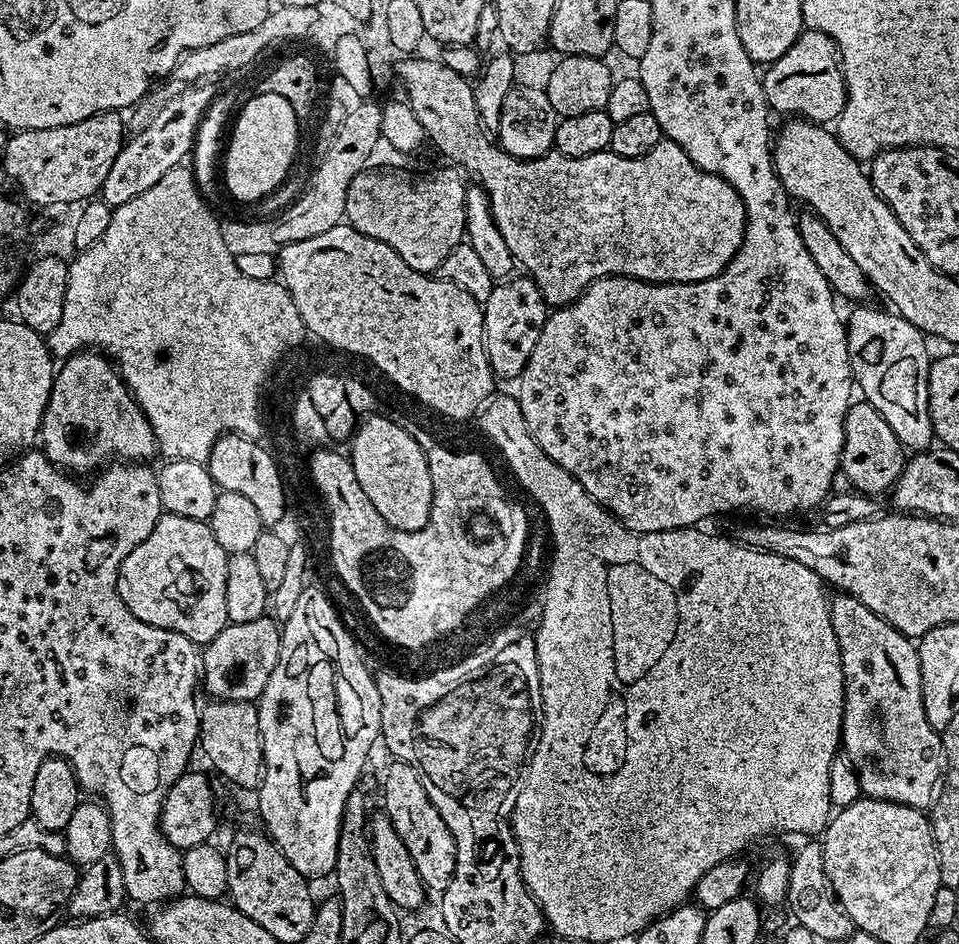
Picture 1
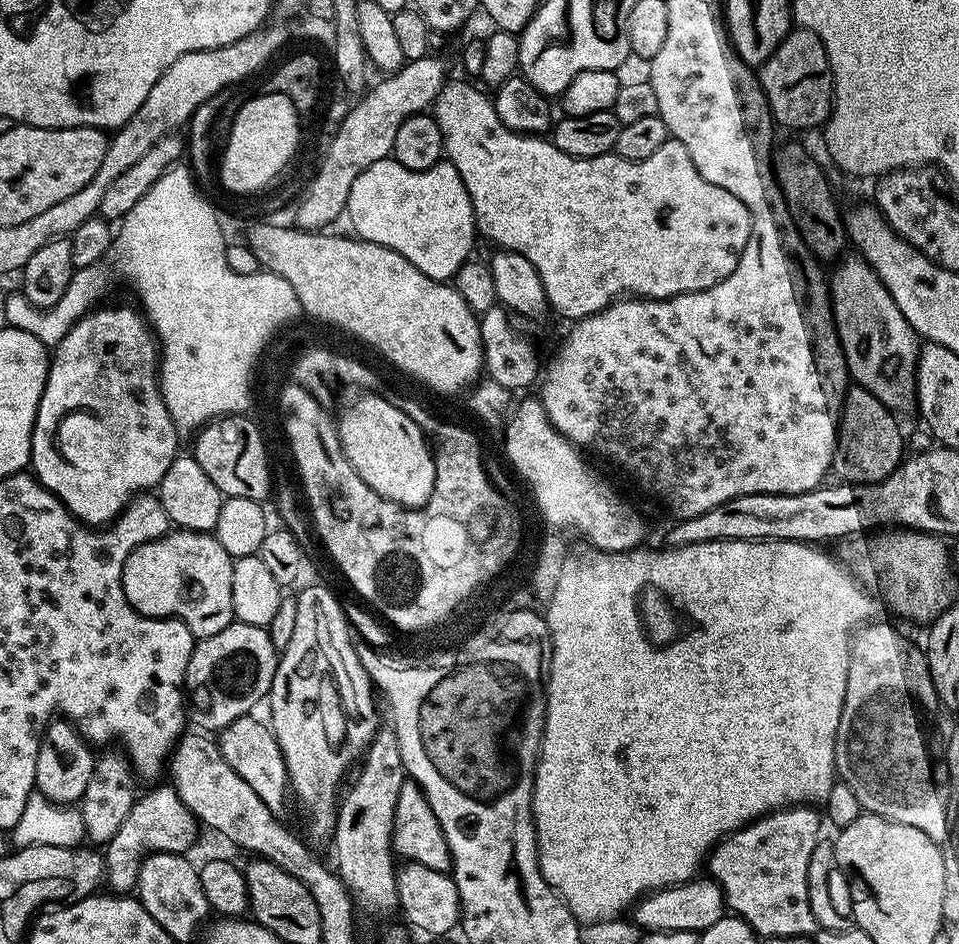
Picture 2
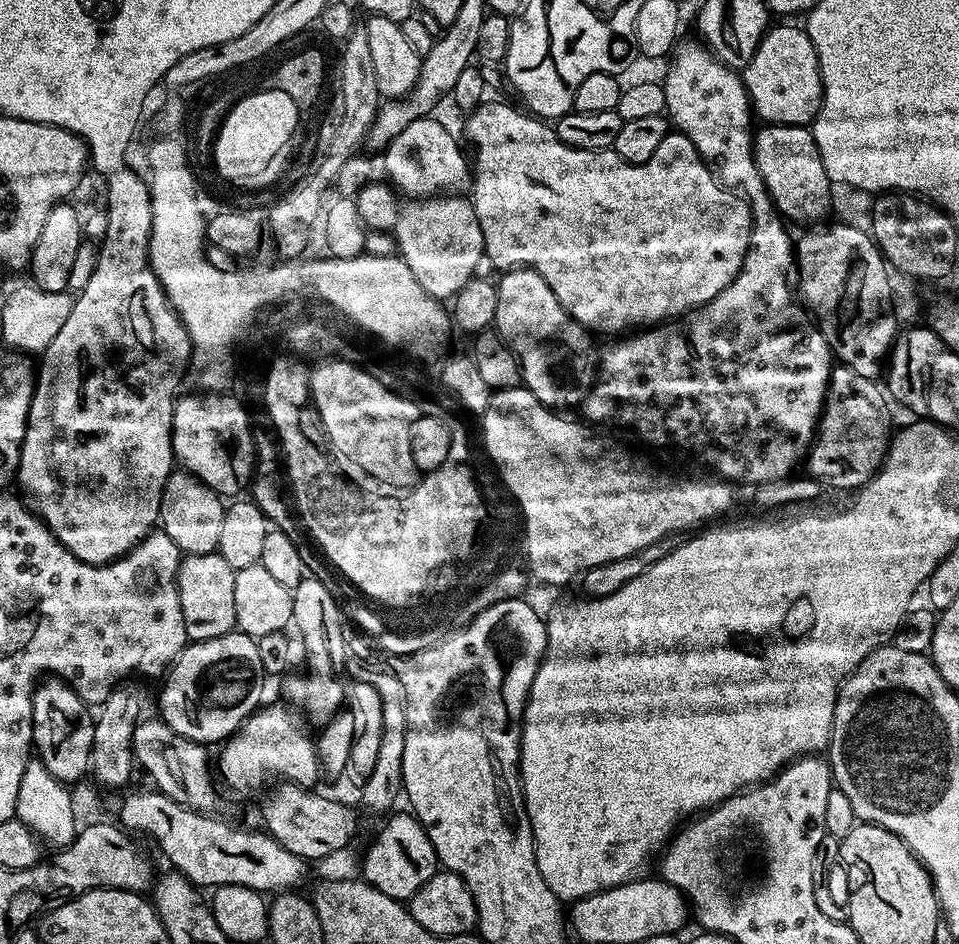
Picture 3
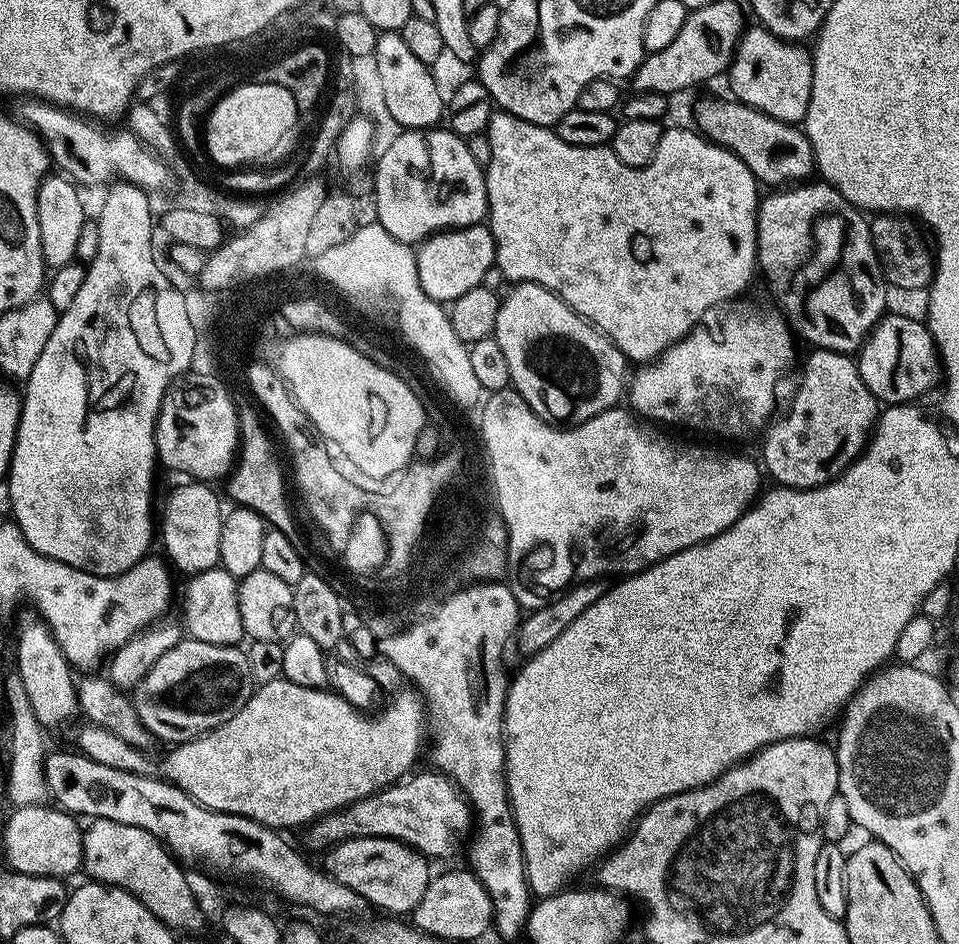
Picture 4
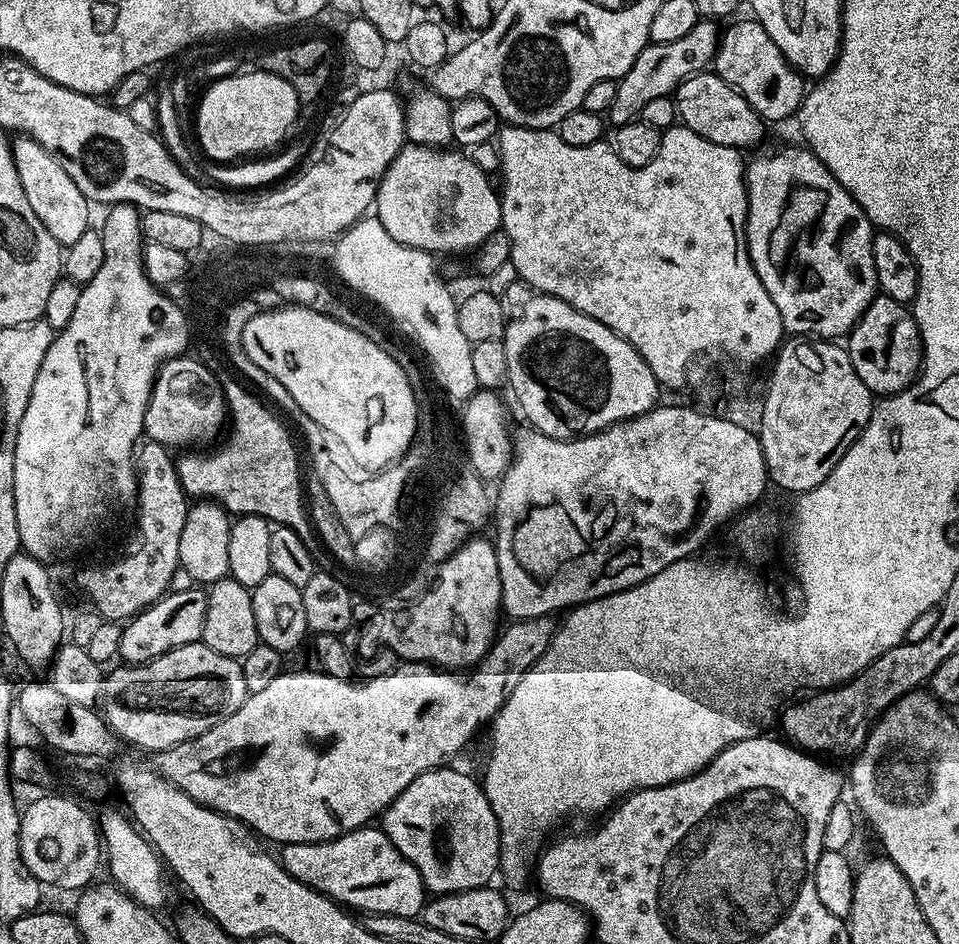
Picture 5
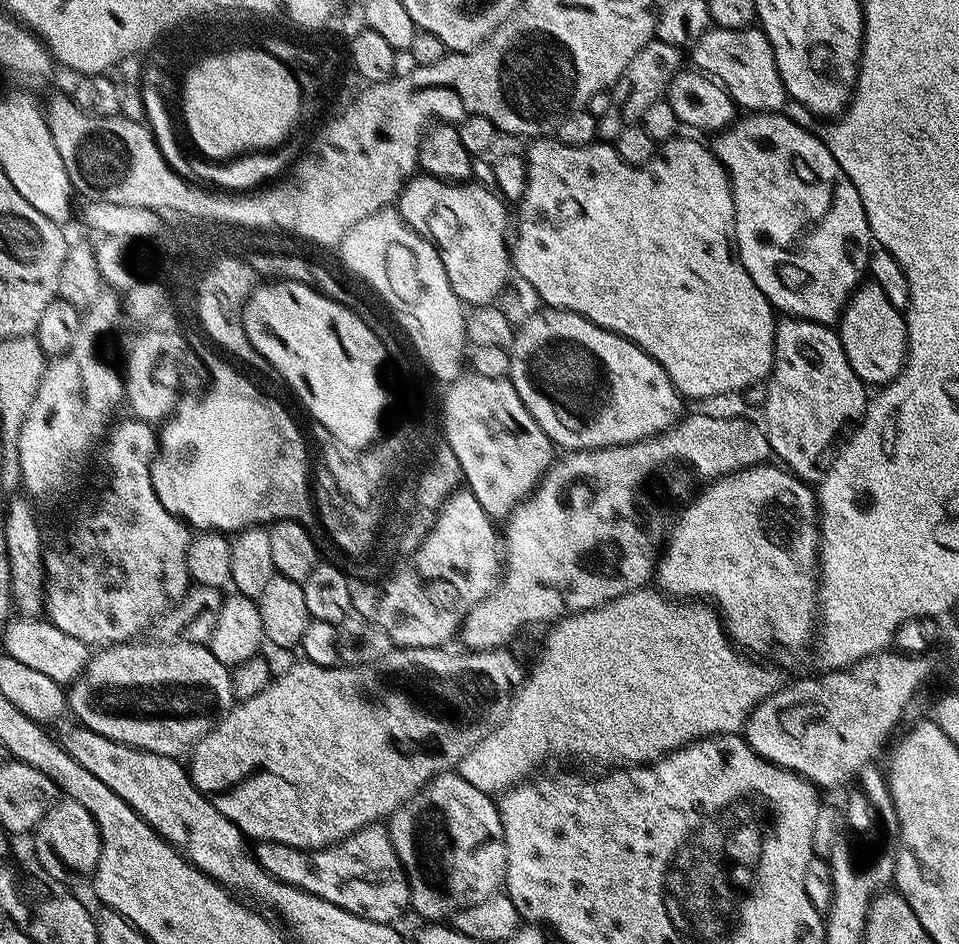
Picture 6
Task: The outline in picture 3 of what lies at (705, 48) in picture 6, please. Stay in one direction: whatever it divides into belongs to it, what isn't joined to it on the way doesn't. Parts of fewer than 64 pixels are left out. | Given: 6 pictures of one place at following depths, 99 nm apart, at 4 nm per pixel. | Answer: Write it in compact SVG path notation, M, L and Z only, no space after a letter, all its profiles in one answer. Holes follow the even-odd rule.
M780 22L784 24L780 24L777 26L769 27L768 31L765 32L763 38L760 40L760 45L758 46L758 50L755 54L750 58L750 62L744 65L742 69L742 79L744 82L744 89L748 92L748 98L750 101L750 107L755 113L757 117L760 116L764 119L764 122L768 124L798 124L801 126L808 126L815 121L816 117L820 114L820 109L824 102L824 77L822 75L822 69L820 67L820 59L818 58L818 54L816 53L816 47L814 46L814 42L809 38L807 31L803 27L795 28L792 25L792 22Z

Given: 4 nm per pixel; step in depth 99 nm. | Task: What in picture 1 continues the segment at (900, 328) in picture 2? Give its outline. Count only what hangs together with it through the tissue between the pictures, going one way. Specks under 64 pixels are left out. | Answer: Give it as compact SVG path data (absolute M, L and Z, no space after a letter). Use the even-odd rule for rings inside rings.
M856 306L846 320L848 330L848 357L852 363L852 378L857 389L864 391L863 399L875 406L886 418L890 430L908 450L924 450L933 443L932 419L928 409L928 365L930 355L924 333L910 322L906 322L895 311L883 312L872 306Z

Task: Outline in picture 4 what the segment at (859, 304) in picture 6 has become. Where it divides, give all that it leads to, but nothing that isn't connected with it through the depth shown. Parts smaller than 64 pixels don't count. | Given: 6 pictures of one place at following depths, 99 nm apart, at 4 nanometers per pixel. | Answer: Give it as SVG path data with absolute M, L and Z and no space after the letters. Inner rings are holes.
M881 316L875 328L868 333L867 340L860 345L855 361L864 385L872 391L877 401L888 406L919 401L923 392L930 391L935 384L937 387L942 376L942 361L936 351L936 344L928 333L928 325L923 319L915 320L912 316Z

